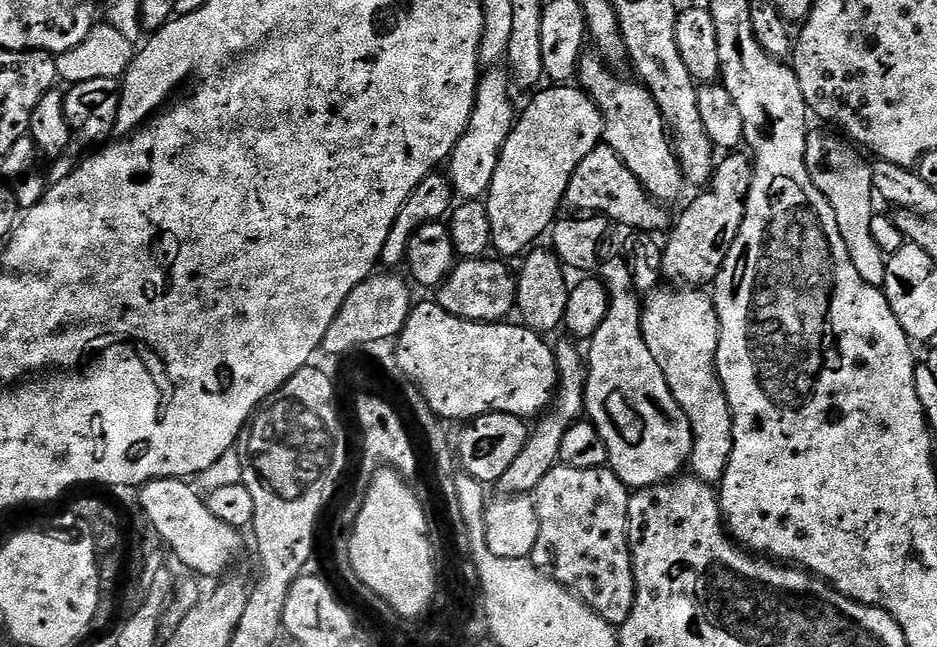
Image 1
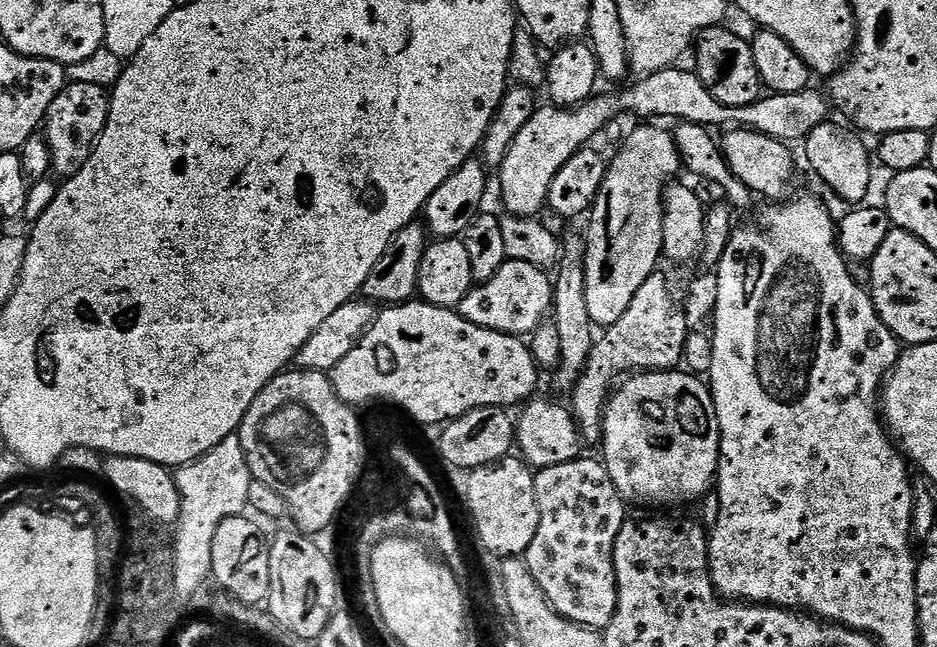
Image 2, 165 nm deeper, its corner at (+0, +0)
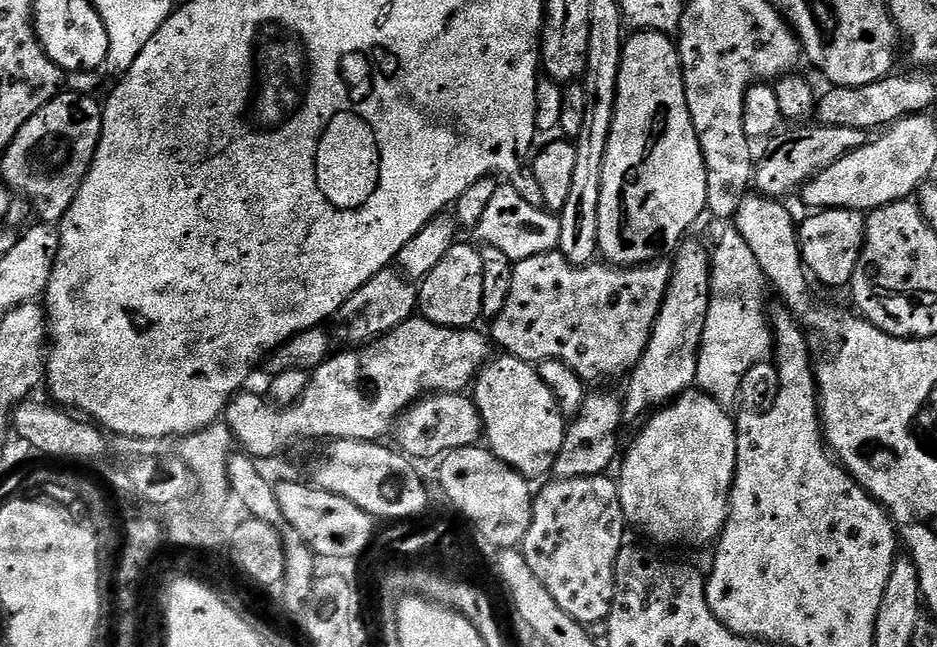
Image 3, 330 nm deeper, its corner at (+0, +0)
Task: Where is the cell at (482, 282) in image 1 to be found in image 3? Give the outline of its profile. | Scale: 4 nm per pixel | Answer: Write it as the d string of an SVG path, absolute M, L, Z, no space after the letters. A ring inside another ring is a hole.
M558 250L538 254L534 258L517 260L514 264L514 282L510 282L510 298L506 298L506 306L502 306L502 314L498 314L492 321L491 339L509 356L516 356L520 360L529 362L539 362L542 360L561 360L566 362L580 376L581 380L589 385L596 386L599 380L608 380L611 376L627 377L635 368L637 362L642 358L646 346L652 337L652 327L656 324L656 319L660 313L660 307L664 301L665 294L668 293L668 283L672 277L672 266L667 259L661 258L651 264L638 264L634 268L617 268L607 262L593 262L583 266L572 264Z

